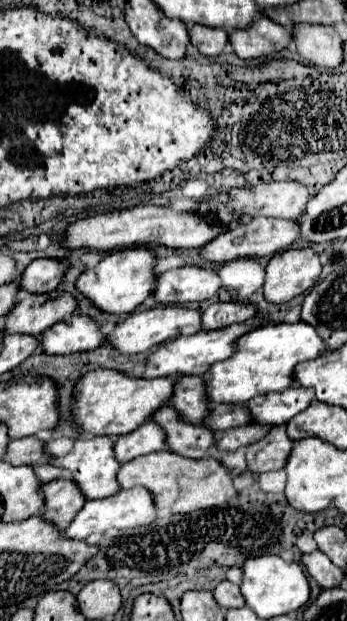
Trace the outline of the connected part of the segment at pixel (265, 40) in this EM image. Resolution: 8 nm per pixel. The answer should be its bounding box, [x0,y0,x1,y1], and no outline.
[230,17,292,59]

